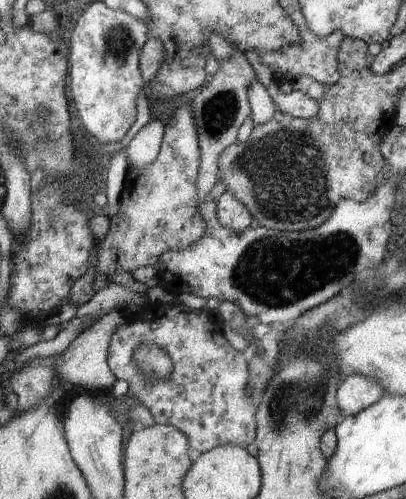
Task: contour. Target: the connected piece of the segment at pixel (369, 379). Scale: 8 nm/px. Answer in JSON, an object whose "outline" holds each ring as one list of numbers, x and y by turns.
{"outline":[[346,376,337,389,337,404,342,417,359,414,385,395,384,388,372,376]]}

